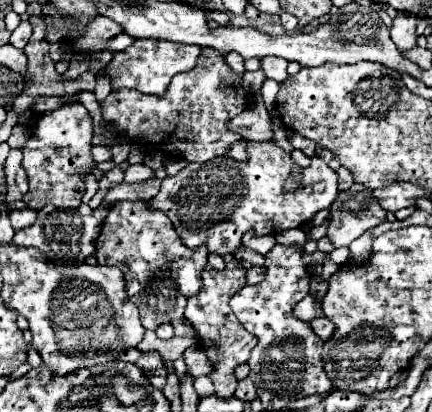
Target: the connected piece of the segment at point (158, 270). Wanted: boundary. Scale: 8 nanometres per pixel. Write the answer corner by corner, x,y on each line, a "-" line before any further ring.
119,201
111,205
97,237
95,257
99,265
119,265
123,269
129,299
139,307
145,329
157,329
173,319
183,319
187,299
201,289
201,273
207,265
205,247
185,247
167,215
151,211
141,201

